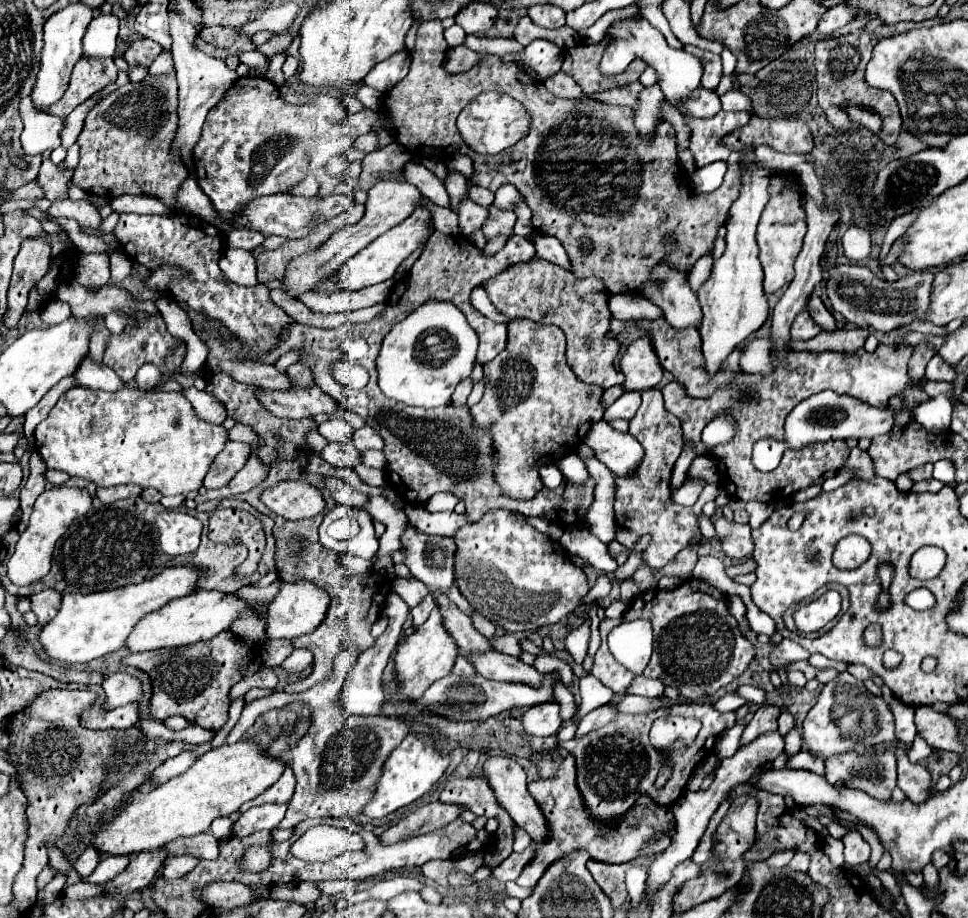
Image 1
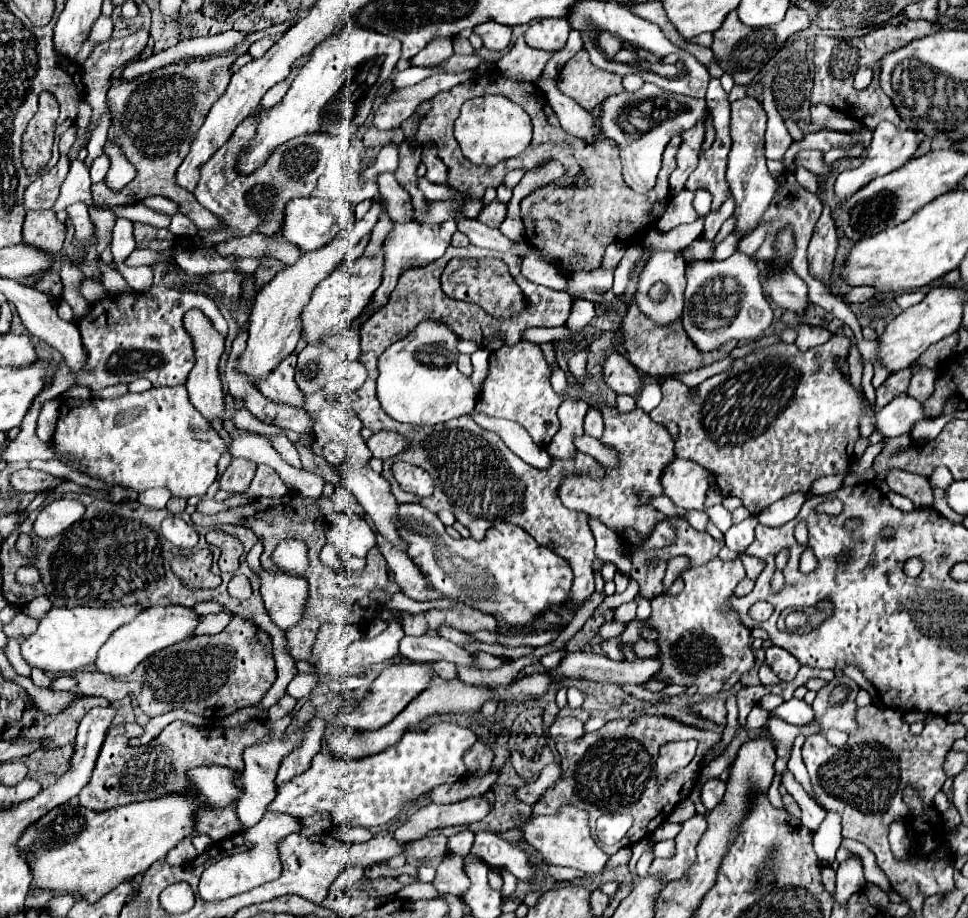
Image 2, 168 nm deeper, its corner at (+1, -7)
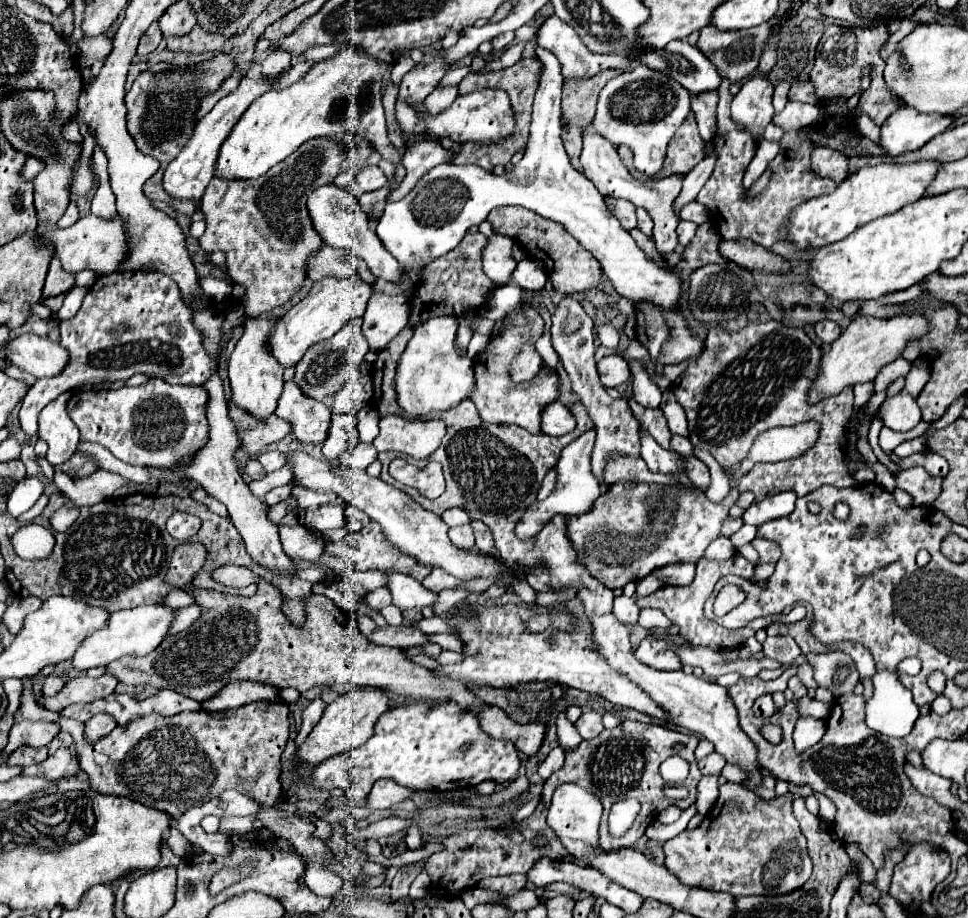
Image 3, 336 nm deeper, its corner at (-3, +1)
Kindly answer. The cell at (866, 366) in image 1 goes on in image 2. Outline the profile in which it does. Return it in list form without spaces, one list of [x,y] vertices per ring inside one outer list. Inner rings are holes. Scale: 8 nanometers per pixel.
[[[834,334],[830,342],[806,352],[798,350],[796,344],[776,342],[738,358],[730,370],[702,382],[696,388],[694,398],[692,388],[678,380],[664,380],[664,398],[650,412],[650,418],[654,422],[674,420],[680,428],[680,436],[674,446],[676,458],[686,458],[714,470],[720,492],[724,496],[740,498],[750,514],[758,514],[792,492],[808,490],[812,482],[822,476],[844,472],[852,462],[854,442],[860,436],[858,422],[862,414],[862,398],[834,364],[834,358],[846,358],[848,350],[850,340],[840,334]]]

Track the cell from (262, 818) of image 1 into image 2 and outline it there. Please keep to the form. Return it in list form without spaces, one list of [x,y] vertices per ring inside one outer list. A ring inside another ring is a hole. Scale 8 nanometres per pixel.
[[[438,722],[428,726],[426,730],[408,730],[402,734],[400,742],[386,748],[384,752],[374,754],[376,774],[370,772],[370,764],[366,758],[332,758],[328,766],[316,754],[312,764],[302,774],[294,776],[290,782],[284,782],[278,788],[276,800],[270,804],[270,812],[286,812],[290,816],[308,818],[314,812],[328,812],[334,818],[334,824],[354,824],[354,826],[382,826],[398,816],[398,812],[414,802],[418,796],[426,794],[434,786],[448,784],[452,780],[462,780],[468,774],[468,768],[462,762],[464,752],[474,744],[474,732],[470,728],[462,728],[452,722]]]

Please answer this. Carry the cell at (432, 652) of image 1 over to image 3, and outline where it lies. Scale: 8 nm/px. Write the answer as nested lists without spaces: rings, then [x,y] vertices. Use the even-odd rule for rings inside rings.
[[[356,688],[344,696],[338,696],[334,702],[326,706],[320,722],[314,726],[306,742],[296,750],[298,760],[302,760],[304,766],[314,766],[338,752],[346,752],[364,744],[374,734],[378,718],[388,710],[390,710],[390,696],[388,692],[378,688]]]

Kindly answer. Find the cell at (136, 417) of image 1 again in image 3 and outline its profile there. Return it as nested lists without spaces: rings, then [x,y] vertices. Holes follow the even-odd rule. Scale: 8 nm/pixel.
[[[150,378],[146,384],[118,390],[78,390],[68,400],[68,414],[80,430],[80,438],[108,448],[116,458],[134,466],[154,466],[170,470],[178,462],[192,458],[208,438],[206,422],[206,392],[202,386],[172,386],[162,378]]]

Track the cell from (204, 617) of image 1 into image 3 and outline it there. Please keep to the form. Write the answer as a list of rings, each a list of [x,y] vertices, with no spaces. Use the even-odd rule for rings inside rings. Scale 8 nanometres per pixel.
[[[152,604],[152,606],[138,606],[130,610],[120,610],[110,616],[110,622],[106,624],[106,630],[98,630],[98,634],[92,634],[92,638],[86,638],[82,646],[78,648],[78,654],[74,654],[72,664],[76,670],[88,670],[96,666],[108,666],[114,660],[120,660],[124,656],[146,656],[152,652],[170,632],[170,626],[174,622],[176,610],[164,604]]]

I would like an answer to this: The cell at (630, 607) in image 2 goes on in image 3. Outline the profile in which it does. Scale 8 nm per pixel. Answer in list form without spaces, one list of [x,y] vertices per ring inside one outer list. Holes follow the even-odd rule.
[[[694,562],[692,564],[678,564],[678,566],[664,566],[662,570],[642,578],[636,582],[636,598],[644,598],[654,590],[670,584],[670,586],[686,586],[694,580]]]

